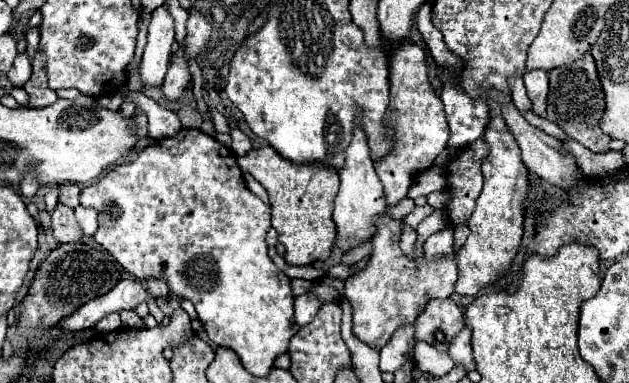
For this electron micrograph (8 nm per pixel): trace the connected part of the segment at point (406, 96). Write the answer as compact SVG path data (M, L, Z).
M404 42L390 52L390 108L386 124L396 132L396 148L384 160L376 162L376 174L384 184L388 206L406 198L412 180L422 172L422 166L432 166L436 156L444 152L448 142L448 124L444 106L438 94L432 90L426 72L426 54L420 46Z

